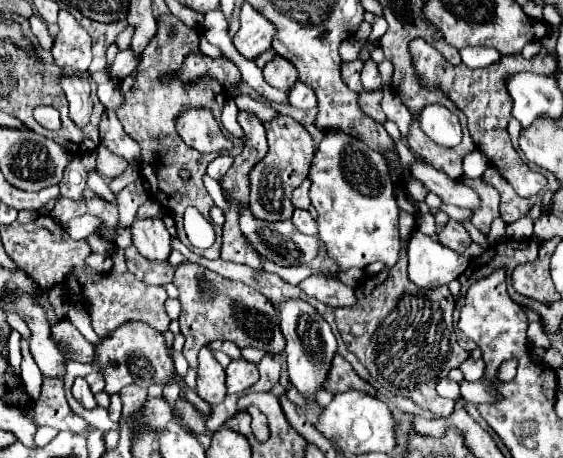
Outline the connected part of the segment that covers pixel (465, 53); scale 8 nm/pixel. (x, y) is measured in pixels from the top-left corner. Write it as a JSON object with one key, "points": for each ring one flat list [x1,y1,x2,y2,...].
{"points":[[466,46,460,50,462,54,462,64,468,68,482,68,490,66,496,60,500,60,500,52,496,48,486,48,486,46]]}

